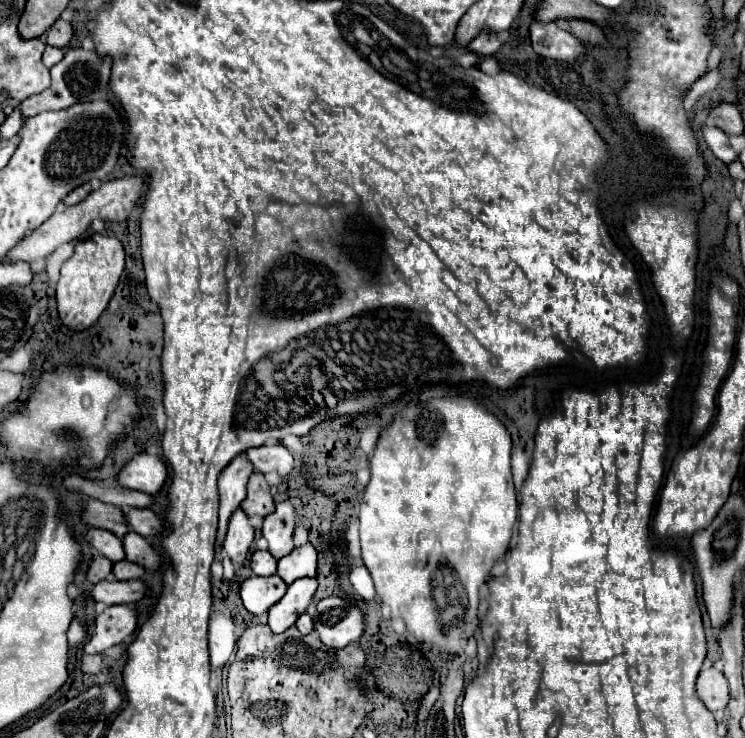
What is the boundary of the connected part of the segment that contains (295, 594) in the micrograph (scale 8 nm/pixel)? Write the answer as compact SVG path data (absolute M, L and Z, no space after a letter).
M317 578L295 580L295 584L289 586L283 600L269 610L269 628L275 634L281 634L287 628L291 628L297 622L297 618L303 612L307 612L315 590L317 590Z

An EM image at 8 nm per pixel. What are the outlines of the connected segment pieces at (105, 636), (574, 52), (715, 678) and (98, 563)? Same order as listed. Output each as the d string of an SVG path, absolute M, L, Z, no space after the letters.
M109 606L95 618L95 634L85 644L87 654L101 654L111 646L121 644L137 628L135 606Z
M533 22L529 32L531 32L533 50L543 58L569 62L585 54L585 48L581 46L581 42L575 36L571 36L571 32L557 28L555 22L549 22L549 24Z
M715 668L701 670L697 678L697 696L709 712L725 710L729 700L729 688L725 676Z
M97 556L97 558L93 558L93 562L89 566L87 582L97 584L101 580L107 580L107 578L111 578L111 570L113 570L113 562L107 560L105 556Z

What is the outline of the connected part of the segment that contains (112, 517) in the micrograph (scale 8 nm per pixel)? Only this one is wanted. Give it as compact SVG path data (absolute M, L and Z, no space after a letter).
M93 498L85 506L83 520L93 528L103 528L103 530L113 532L119 538L123 538L129 532L125 512L121 508L115 508L111 504L103 504Z

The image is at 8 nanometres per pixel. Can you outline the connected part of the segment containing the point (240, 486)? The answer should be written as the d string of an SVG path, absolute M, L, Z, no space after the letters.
M243 454L231 460L231 464L219 476L221 506L219 506L219 530L217 530L217 540L215 540L215 562L223 560L221 548L223 548L223 538L227 534L227 524L229 524L231 514L245 500L249 476L251 476L251 464L243 460Z

